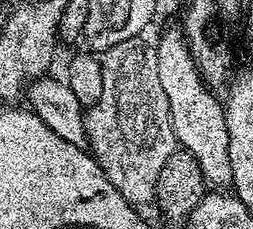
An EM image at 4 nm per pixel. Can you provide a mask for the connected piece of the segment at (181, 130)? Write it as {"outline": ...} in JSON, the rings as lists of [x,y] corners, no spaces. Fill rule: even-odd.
{"outline":[[[183,29],[166,31],[160,43],[155,43],[154,49],[158,60],[158,77],[162,92],[166,92],[166,100],[170,104],[170,120],[179,149],[190,152],[190,156],[198,160],[198,168],[202,168],[202,176],[209,187],[231,187],[230,132],[226,132],[224,102],[216,99],[219,97],[202,80]]]}

